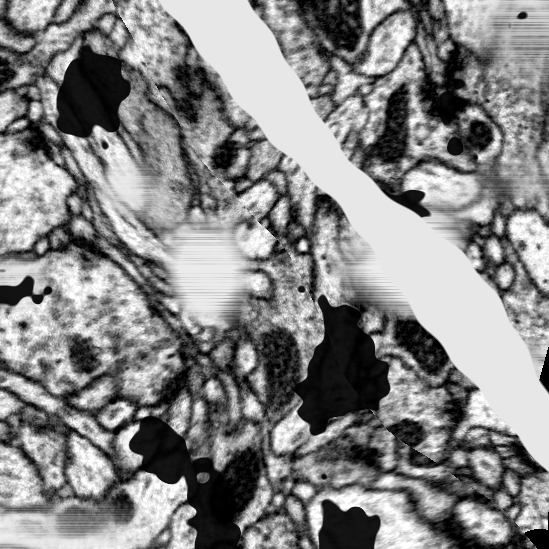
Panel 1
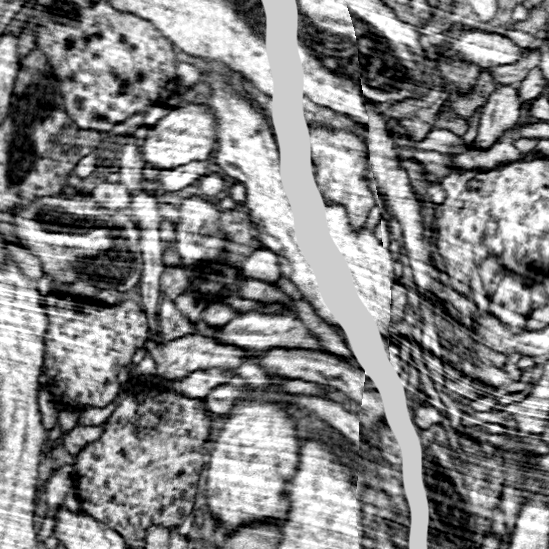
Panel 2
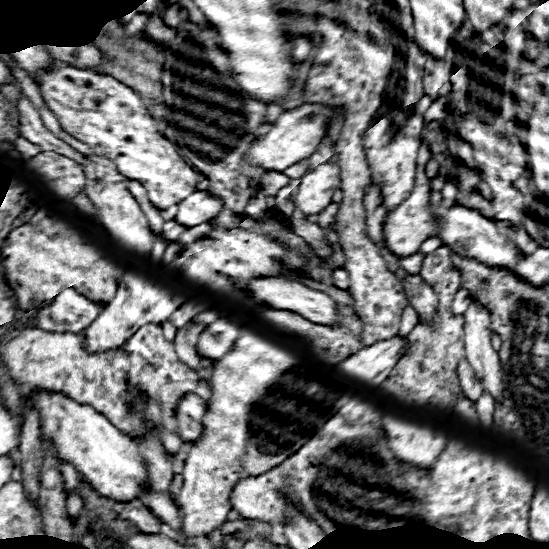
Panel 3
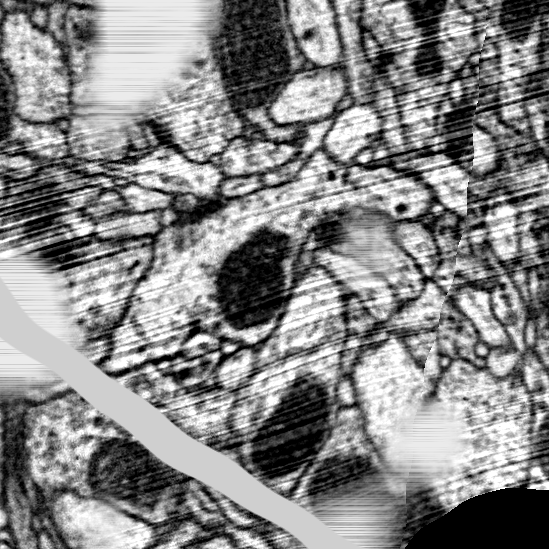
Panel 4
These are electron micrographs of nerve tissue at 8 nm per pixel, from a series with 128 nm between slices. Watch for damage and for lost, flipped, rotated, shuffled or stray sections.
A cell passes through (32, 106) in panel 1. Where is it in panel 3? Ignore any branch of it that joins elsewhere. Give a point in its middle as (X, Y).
(33, 131)

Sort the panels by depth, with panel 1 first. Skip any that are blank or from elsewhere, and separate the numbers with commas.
1, 3, 4, 2

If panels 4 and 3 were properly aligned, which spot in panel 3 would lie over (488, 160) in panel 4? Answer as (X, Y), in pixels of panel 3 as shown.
(467, 228)

